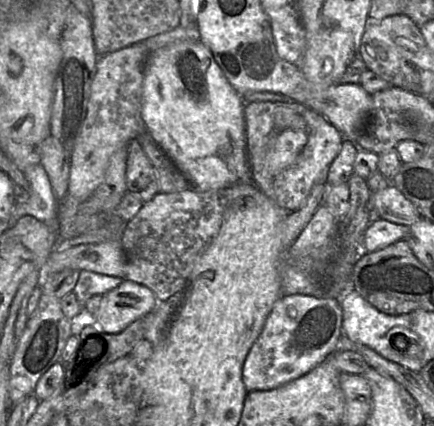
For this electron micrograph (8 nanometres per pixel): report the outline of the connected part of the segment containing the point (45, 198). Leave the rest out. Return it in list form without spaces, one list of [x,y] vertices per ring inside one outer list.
[[[39,164],[22,172],[31,188],[31,198],[27,201],[32,205],[28,215],[41,222],[52,222],[56,218],[56,199],[47,172]]]

